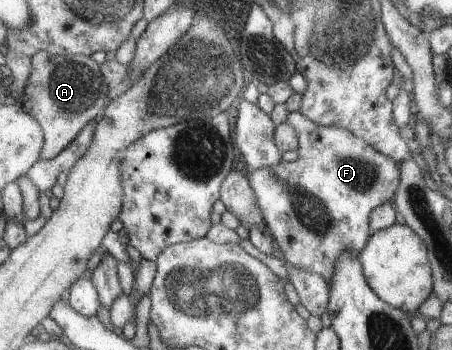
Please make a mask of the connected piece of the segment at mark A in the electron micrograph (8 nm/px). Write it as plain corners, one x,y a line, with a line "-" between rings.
40,51
32,55
27,87
16,101
42,127
44,144
40,159
57,157
90,121
98,119
110,102
108,86
99,64
86,55
51,55

